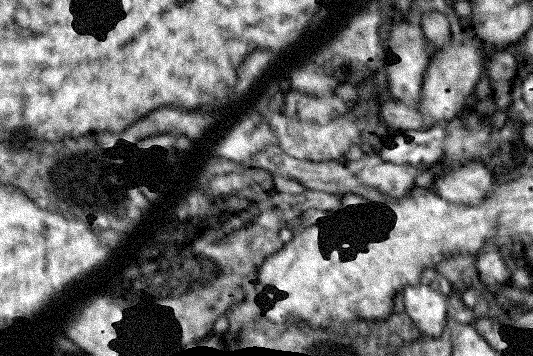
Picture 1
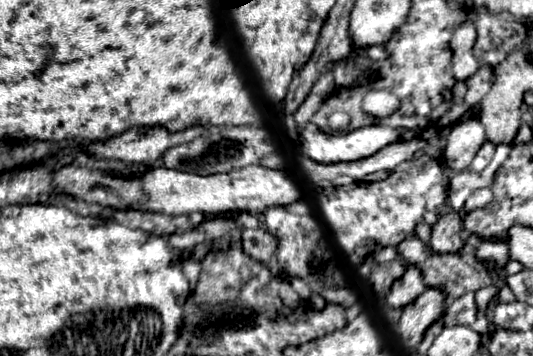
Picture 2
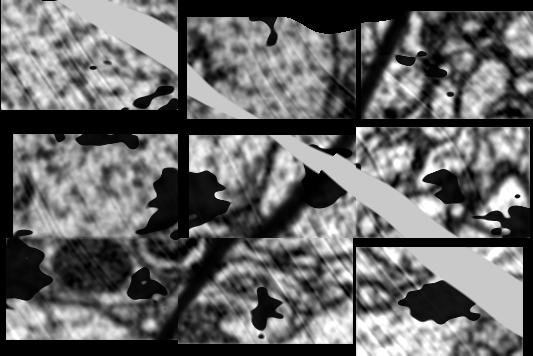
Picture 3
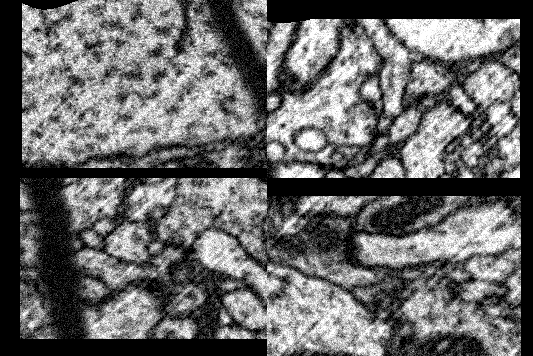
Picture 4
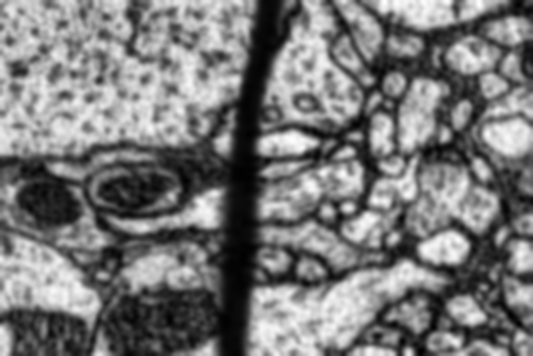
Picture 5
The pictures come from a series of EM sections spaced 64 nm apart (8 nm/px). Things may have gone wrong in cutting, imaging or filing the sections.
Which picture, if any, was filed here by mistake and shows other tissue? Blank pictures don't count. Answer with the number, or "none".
none

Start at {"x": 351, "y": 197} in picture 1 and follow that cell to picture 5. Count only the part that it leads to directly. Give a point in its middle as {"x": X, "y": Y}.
{"x": 307, "y": 270}

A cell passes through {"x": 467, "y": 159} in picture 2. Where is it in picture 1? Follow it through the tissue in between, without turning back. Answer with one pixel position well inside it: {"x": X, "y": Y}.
{"x": 408, "y": 49}

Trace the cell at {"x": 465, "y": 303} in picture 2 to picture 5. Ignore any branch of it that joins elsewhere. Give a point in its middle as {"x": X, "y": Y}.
{"x": 381, "y": 334}

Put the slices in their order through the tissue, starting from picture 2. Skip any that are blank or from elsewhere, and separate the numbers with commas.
2, 4, 5, 3, 1

